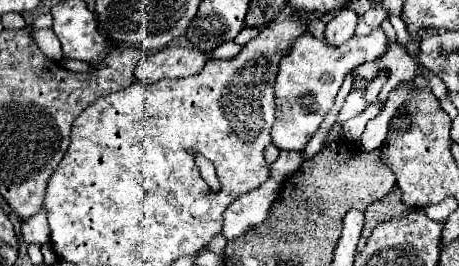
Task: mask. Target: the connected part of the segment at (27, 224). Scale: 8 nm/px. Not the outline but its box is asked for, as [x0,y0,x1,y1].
[21,208,49,246]

